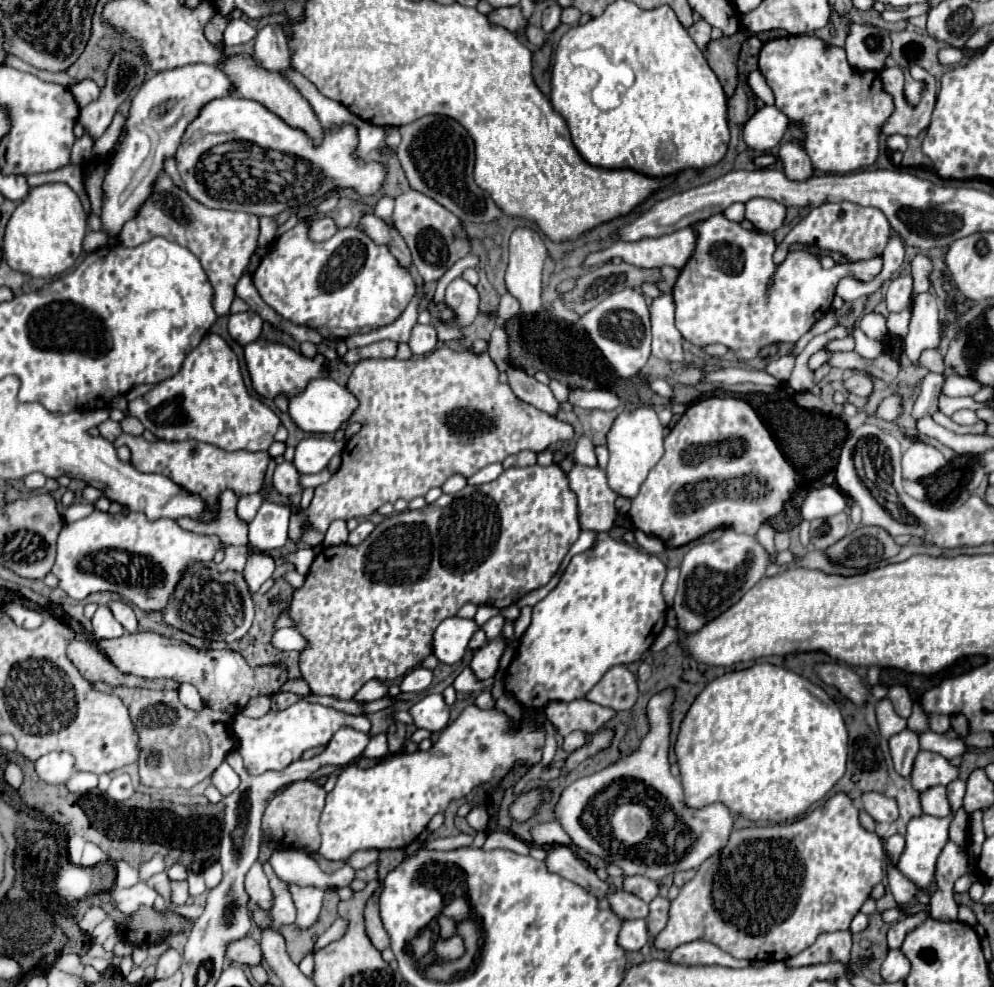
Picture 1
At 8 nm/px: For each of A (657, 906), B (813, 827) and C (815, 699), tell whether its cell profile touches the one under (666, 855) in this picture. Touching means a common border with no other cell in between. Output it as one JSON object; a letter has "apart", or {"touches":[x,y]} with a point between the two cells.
{"A":"apart","B":{"touches":[720,849]},"C":{"touches":[703,806]}}

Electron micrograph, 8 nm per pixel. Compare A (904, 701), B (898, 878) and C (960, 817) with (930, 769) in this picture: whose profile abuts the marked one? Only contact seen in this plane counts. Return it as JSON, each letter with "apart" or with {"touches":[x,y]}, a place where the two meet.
{"A":"apart","B":"apart","C":"apart"}

